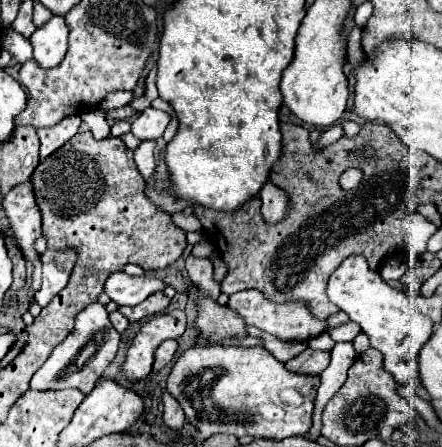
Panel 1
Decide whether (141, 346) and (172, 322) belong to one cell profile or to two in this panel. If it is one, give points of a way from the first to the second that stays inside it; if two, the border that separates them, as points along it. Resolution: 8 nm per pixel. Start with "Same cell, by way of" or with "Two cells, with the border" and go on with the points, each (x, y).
Same cell, by way of (157, 338)

